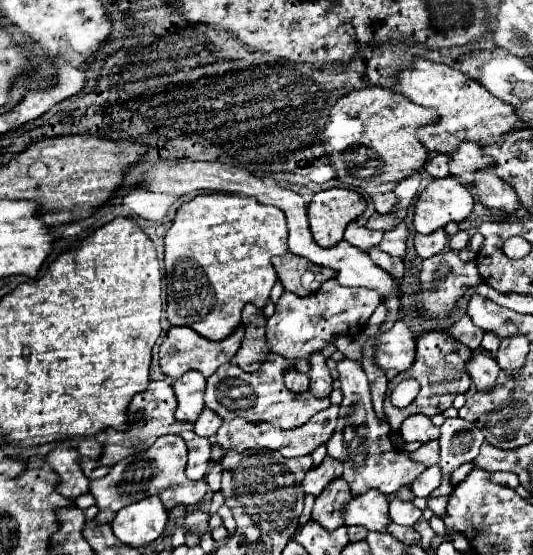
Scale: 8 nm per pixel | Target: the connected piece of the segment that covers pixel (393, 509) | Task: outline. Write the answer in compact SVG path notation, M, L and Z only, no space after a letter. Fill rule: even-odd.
M392 499L390 501L390 519L398 525L414 525L422 517L422 511L408 501Z

